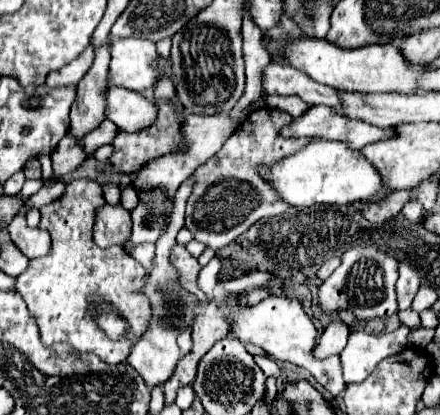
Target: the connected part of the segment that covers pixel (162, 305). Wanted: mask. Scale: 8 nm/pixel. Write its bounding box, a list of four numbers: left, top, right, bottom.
[128,177,200,387]

